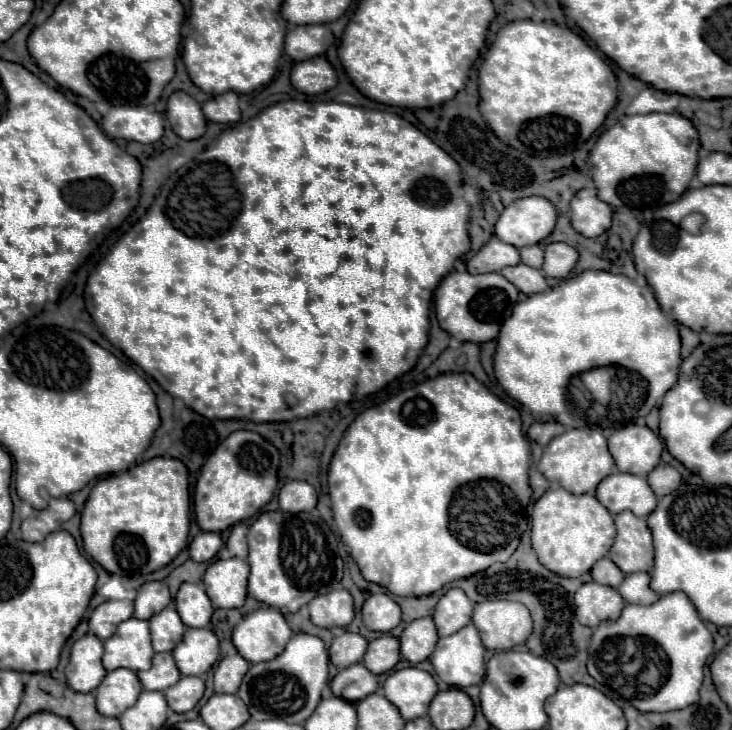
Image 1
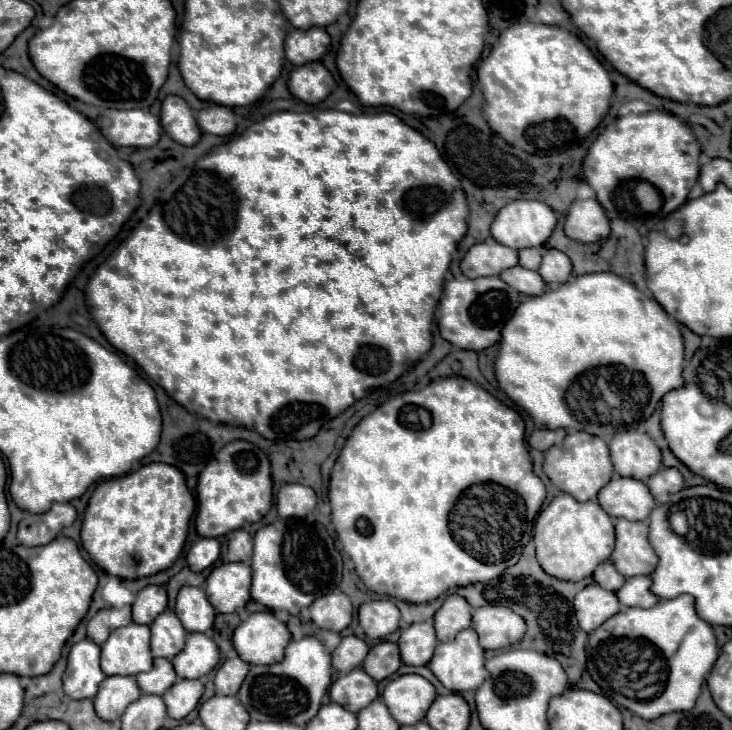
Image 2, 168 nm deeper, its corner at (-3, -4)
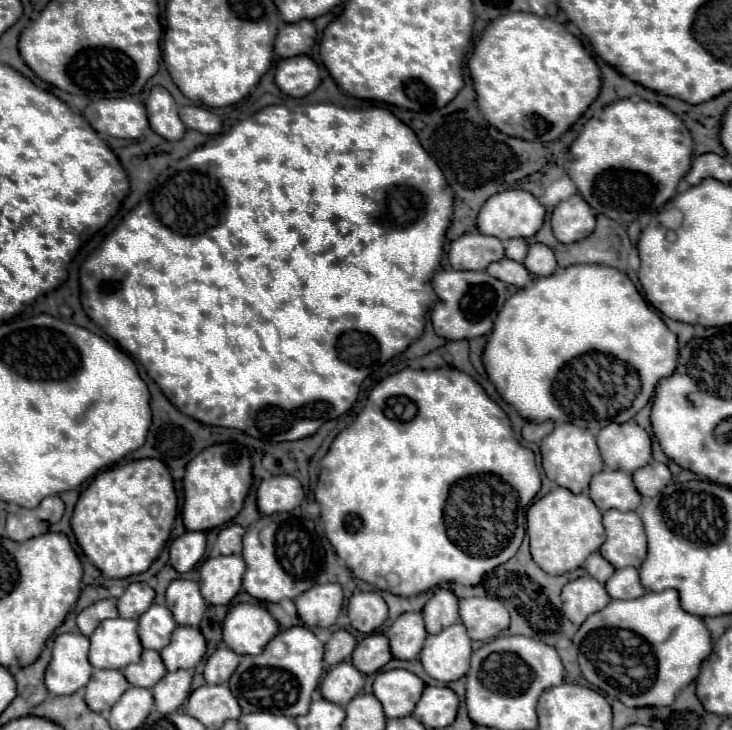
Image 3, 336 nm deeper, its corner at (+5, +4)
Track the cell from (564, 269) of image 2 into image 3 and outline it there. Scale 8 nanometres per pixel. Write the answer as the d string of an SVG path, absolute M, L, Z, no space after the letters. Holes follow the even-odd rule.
M530 244L528 254L522 264L528 268L528 272L532 276L550 276L558 268L554 252L544 244ZM526 260L528 260L528 264L526 264Z

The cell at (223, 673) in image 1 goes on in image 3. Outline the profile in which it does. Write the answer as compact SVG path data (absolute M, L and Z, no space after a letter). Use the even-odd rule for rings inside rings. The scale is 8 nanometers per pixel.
M222 646L218 648L204 666L204 680L208 684L226 684L228 676L232 676L232 672L236 670L236 664L240 662L240 656L236 656L236 652L232 652L230 648Z

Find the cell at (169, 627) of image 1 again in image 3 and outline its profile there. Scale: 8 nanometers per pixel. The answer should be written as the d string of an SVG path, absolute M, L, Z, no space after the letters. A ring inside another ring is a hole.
M152 604L140 618L138 618L138 636L144 648L150 650L162 650L172 630L176 628L176 622L172 620L172 612L164 604Z

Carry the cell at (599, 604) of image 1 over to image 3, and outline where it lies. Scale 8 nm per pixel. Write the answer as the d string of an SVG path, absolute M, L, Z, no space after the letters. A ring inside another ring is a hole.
M580 576L562 588L562 610L570 622L580 626L592 612L598 612L610 602L610 596L592 576Z

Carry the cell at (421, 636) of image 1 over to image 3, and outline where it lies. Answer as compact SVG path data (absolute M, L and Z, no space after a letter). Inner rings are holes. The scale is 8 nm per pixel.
M406 612L400 614L388 630L392 656L398 660L414 660L424 646L428 632L424 628L422 614Z

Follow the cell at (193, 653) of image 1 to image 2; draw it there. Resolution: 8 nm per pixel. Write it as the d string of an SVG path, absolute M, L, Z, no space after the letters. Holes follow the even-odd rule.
M188 634L184 648L172 658L180 678L202 678L210 674L220 662L216 642L208 634Z

